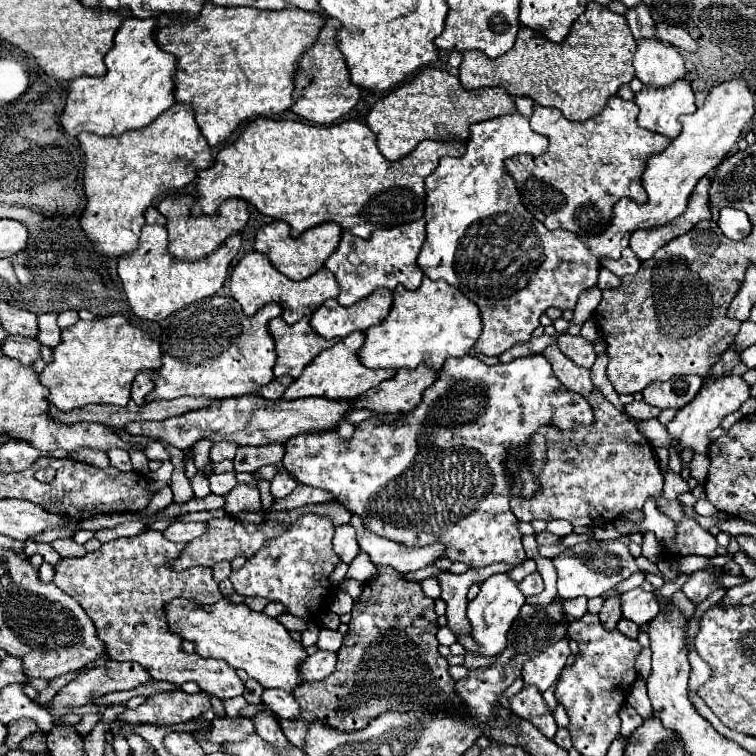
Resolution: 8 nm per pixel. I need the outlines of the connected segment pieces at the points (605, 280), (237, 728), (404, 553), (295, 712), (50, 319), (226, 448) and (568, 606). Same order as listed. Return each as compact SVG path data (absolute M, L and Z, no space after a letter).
M602 269L600 271L600 277L598 277L598 285L596 287L600 287L604 291L604 289L614 289L618 285L620 285L620 279L614 273L608 273L608 269Z
M214 717L210 727L208 741L212 743L224 743L224 741L240 741L248 735L252 735L252 721L248 717Z
M352 515L350 525L356 529L358 547L364 553L368 553L370 561L374 565L392 567L398 573L424 569L424 567L432 565L436 559L440 559L440 553L444 553L442 545L426 545L420 549L408 549L406 545L396 545L394 541L376 537L374 533L368 533L364 529L364 525L360 525L360 517L356 517L356 515Z
M266 689L262 695L262 701L276 711L282 719L298 719L300 717L300 705L296 703L292 693L284 693L282 689Z
M56 313L38 315L38 337L36 339L42 345L48 345L50 349L62 341L60 339L60 327L56 325Z
M226 441L214 443L214 445L212 445L212 451L210 451L210 459L212 459L212 461L234 459L234 455L236 455L236 445L232 445L232 443L226 443Z
M577 597L569 600L556 599L556 601L560 601L564 614L570 615L574 619L580 619L586 613L586 601L588 601L586 597Z

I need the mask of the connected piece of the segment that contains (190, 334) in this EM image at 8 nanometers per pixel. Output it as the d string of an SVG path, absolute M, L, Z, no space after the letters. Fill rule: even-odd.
M216 295L170 315L162 323L160 335L162 367L152 375L156 389L148 393L146 401L184 395L226 399L256 393L256 389L274 379L272 367L276 363L276 351L268 333L268 321L280 317L280 313L280 305L268 303L254 317L244 317L236 301Z

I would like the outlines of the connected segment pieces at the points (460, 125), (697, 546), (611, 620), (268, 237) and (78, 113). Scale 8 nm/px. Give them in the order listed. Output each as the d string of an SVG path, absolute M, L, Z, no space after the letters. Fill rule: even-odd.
M424 69L412 81L396 87L382 97L370 111L366 123L378 137L380 153L392 161L392 149L414 149L418 137L440 137L440 141L464 141L472 123L496 119L500 115L514 113L514 99L506 89L484 87L468 91L460 85L458 77L440 69ZM404 131L434 131L434 133L404 133Z
M556 343L548 345L542 355L550 361L558 381L566 385L566 389L580 393L590 403L596 421L590 429L572 429L572 433L556 433L556 429L540 429L540 433L536 433L528 461L532 461L532 469L540 473L540 481L544 481L544 485L532 501L516 501L516 505L512 505L516 517L520 517L520 521L566 519L574 527L602 527L628 511L642 509L644 501L654 497L658 509L678 525L676 543L672 543L666 553L714 557L718 549L716 537L702 529L694 519L686 517L676 499L668 501L662 497L662 473L654 461L648 439L636 423L632 423L628 415L620 413L600 393L590 379L590 369L572 363Z
M620 595L606 599L604 605L602 605L602 611L598 615L600 615L600 621L602 621L602 625L606 629L616 629L616 623L622 617L622 611L620 611Z
M272 221L258 229L254 249L258 253L264 253L284 277L292 281L302 281L312 273L316 273L324 265L324 261L336 251L336 245L340 243L340 233L342 233L340 225L324 223L324 225L318 225L316 229L308 229L308 233L302 233L300 237L294 239L288 235L288 225L284 221Z
M128 17L120 25L114 37L114 47L106 53L104 77L80 77L70 83L64 113L60 115L62 129L78 137L82 131L110 137L122 135L132 129L146 127L160 113L164 113L172 101L172 73L176 57L168 57L154 41L156 19Z

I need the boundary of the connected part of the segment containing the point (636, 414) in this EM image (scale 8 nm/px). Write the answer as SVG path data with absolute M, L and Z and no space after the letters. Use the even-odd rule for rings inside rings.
M632 401L630 405L626 405L626 413L634 419L652 419L652 417L658 417L660 415L660 409L658 407L652 407L644 401Z

